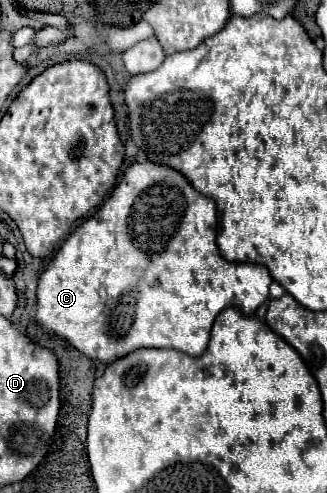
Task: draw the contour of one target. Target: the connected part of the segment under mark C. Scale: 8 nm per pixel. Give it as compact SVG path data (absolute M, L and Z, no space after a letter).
M150 161L144 163L134 163L126 169L122 181L118 187L112 191L110 199L102 203L102 207L96 211L96 215L88 217L60 247L56 257L50 261L48 269L40 275L38 279L38 289L36 289L36 321L56 333L58 337L66 339L74 349L78 349L82 355L100 361L100 363L114 363L116 359L122 359L138 349L144 347L166 347L166 349L178 349L182 353L188 353L192 357L200 357L206 351L208 339L210 339L210 329L216 319L216 315L222 309L236 307L244 315L252 315L266 299L268 299L268 287L272 283L270 273L262 265L250 265L250 263L230 263L220 257L218 247L216 247L216 205L212 199L202 197L194 187L174 169L164 167L164 165L154 165Z

